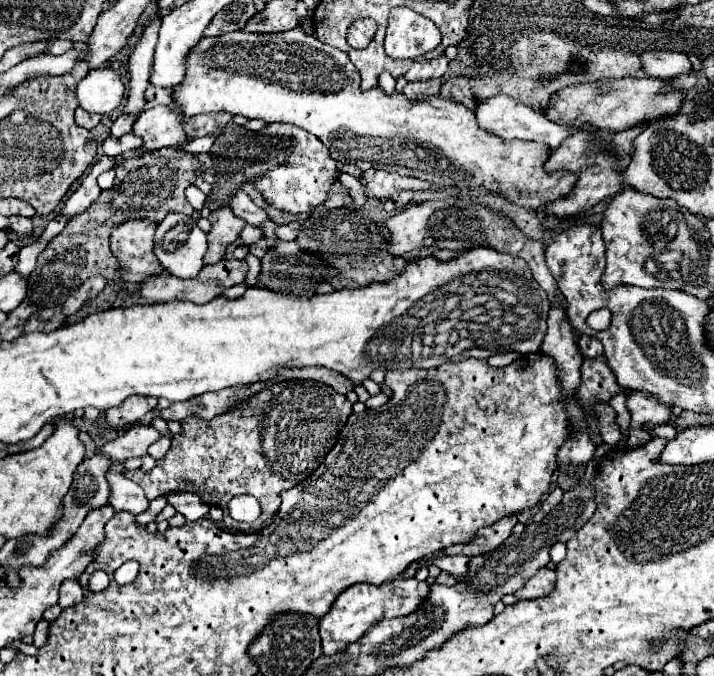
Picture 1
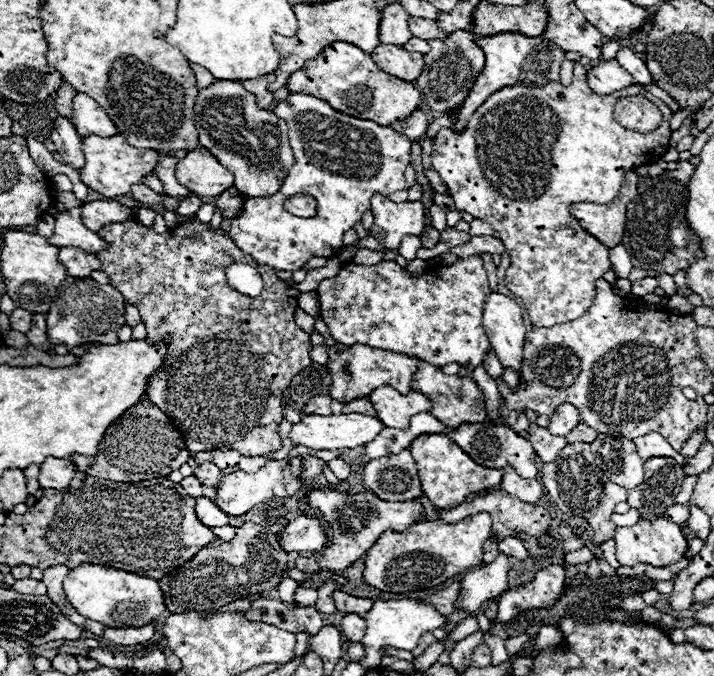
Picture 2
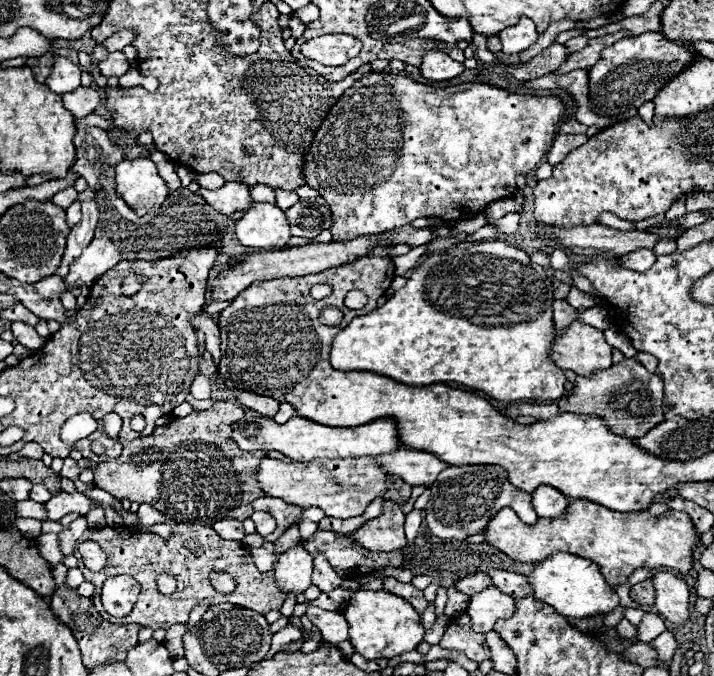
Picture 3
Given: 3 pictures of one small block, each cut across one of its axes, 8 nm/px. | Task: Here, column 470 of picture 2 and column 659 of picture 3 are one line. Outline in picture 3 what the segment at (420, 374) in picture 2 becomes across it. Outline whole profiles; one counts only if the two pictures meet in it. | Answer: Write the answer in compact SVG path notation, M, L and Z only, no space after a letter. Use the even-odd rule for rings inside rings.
M628 358L604 372L596 372L594 376L588 376L588 378L578 376L574 380L574 388L568 394L564 394L564 398L558 398L556 402L542 404L542 406L508 404L500 408L500 414L508 416L510 420L516 420L518 416L534 416L536 420L548 420L558 414L594 414L598 418L604 418L606 426L612 432L626 438L640 438L664 420L662 388L664 388L662 378L646 372L646 368L634 362L634 358Z

